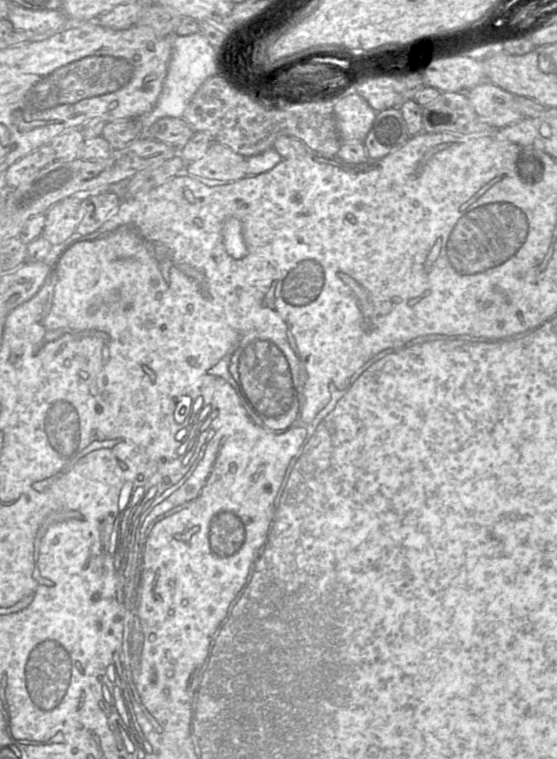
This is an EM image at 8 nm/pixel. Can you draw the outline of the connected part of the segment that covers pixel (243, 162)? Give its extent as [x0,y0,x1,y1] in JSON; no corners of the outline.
[185,143,248,181]

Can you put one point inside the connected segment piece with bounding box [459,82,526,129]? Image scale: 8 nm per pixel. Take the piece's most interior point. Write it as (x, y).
(495, 106)

